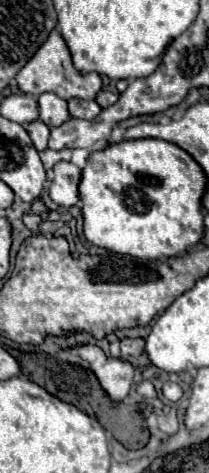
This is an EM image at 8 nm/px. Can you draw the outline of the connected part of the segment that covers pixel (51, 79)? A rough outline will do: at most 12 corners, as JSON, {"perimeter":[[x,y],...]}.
{"perimeter":[[54,29],[18,71],[22,93],[94,99],[96,73],[80,73]]}

